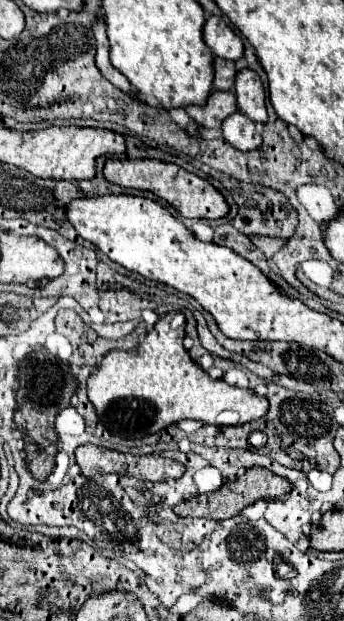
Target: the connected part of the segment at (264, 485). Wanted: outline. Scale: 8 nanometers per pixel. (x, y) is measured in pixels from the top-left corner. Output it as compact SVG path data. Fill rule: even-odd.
M251 467L235 481L225 483L221 489L217 489L213 493L201 493L201 495L195 495L195 497L179 503L175 507L175 513L181 517L205 517L205 519L221 521L221 519L229 519L229 517L237 515L249 503L255 503L259 499L277 499L289 491L291 491L291 483L285 477L279 477L265 467Z

